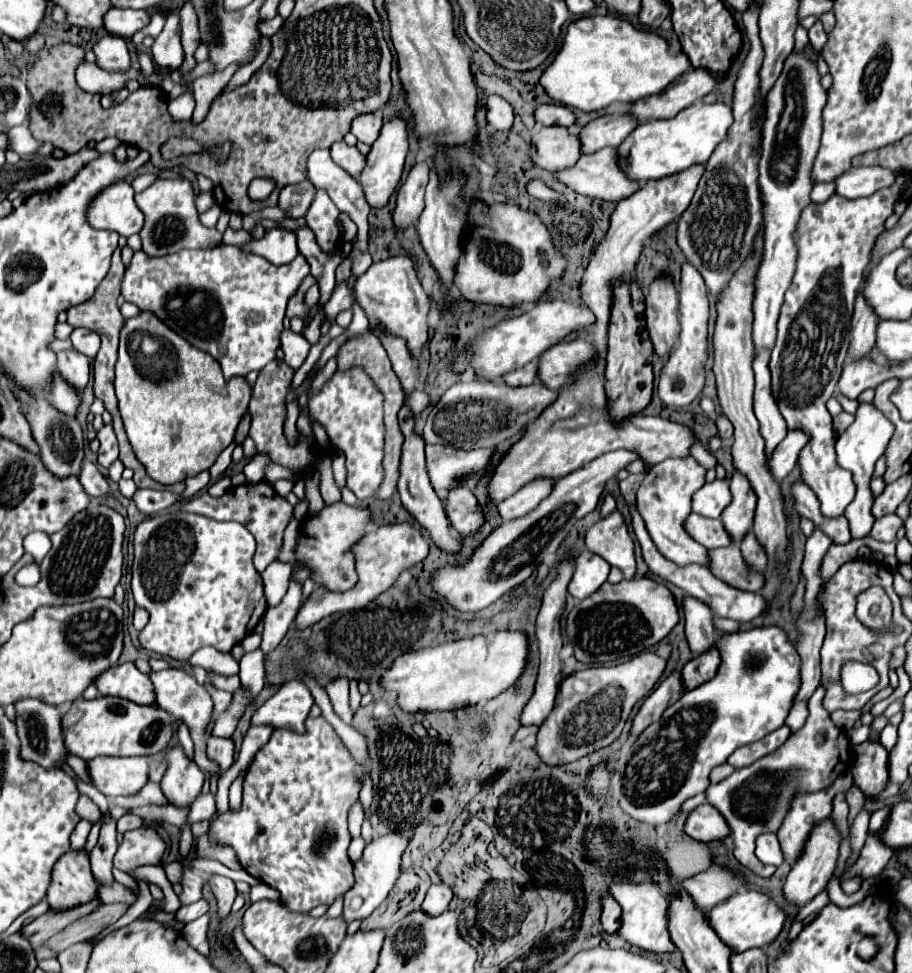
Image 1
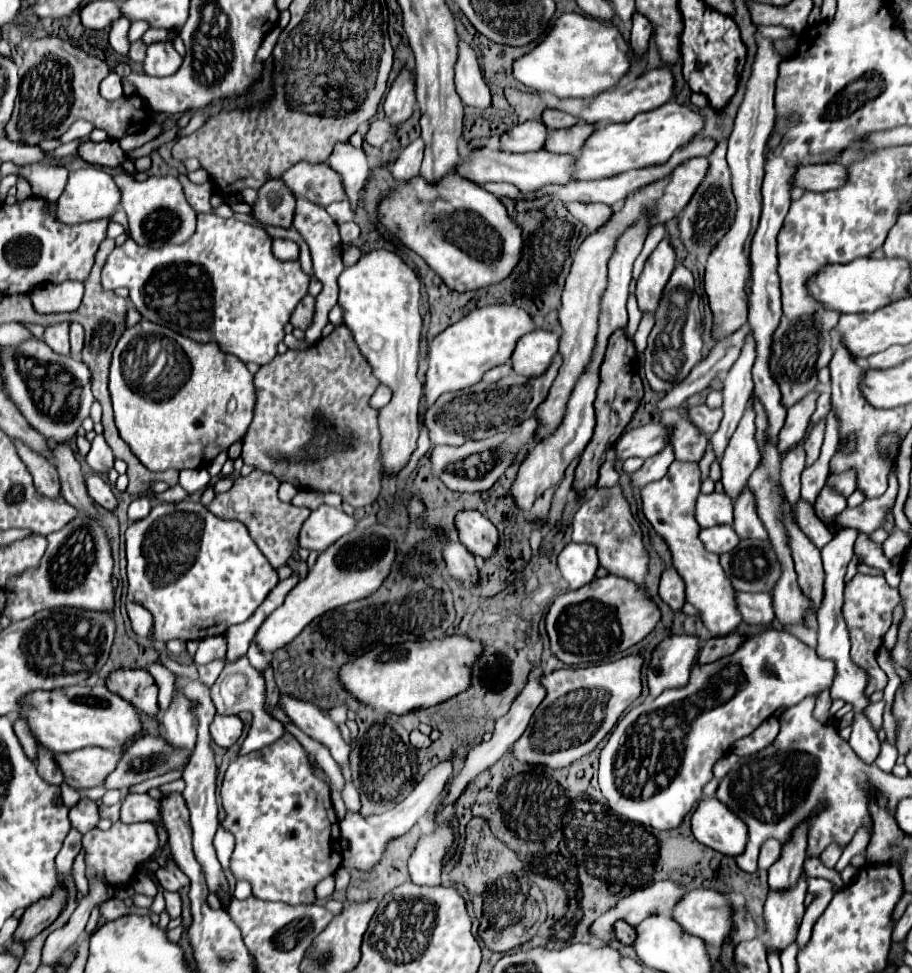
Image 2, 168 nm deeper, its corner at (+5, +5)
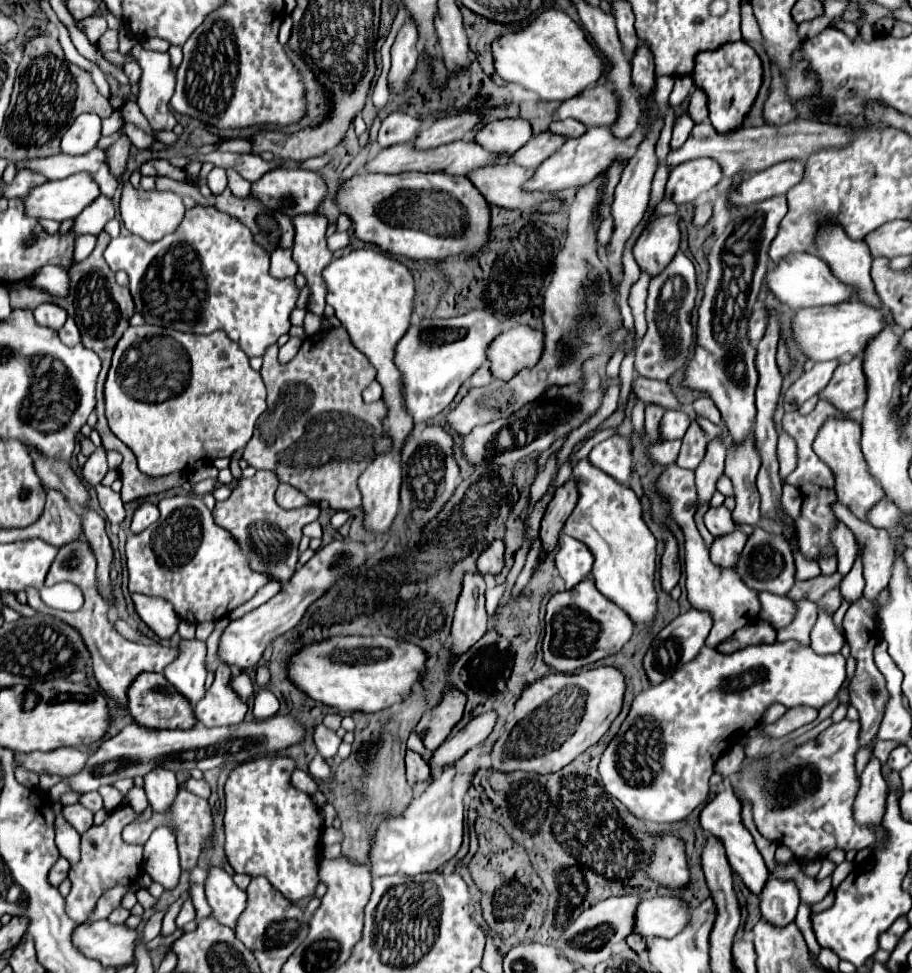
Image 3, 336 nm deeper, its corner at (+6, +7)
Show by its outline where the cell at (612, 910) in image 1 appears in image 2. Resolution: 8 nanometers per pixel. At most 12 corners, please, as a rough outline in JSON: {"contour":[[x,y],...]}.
{"contour":[[626,921],[614,923],[614,935],[624,945],[632,945],[634,929]]}

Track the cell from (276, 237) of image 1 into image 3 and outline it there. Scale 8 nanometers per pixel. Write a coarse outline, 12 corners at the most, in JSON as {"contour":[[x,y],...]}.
{"contour":[[273,251],[269,271],[275,279],[293,279],[297,265],[289,251]]}

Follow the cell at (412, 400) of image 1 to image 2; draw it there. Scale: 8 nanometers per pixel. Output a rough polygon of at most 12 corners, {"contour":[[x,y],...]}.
{"contour":[[378,387],[372,405],[382,409],[392,399],[392,389]]}

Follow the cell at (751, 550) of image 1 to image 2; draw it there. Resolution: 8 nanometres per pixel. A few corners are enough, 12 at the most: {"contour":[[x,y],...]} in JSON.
{"contour":[[746,489],[734,503],[734,531],[740,539],[766,539]]}

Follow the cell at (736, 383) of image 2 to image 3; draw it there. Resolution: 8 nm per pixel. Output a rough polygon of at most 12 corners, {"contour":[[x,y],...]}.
{"contour":[[709,441],[695,469],[697,511],[711,501],[725,467],[725,443]]}

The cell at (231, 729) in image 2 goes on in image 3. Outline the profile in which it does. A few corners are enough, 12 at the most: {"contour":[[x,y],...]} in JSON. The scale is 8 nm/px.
{"contour":[[219,663],[213,685],[195,705],[205,727],[237,725],[249,711]]}

